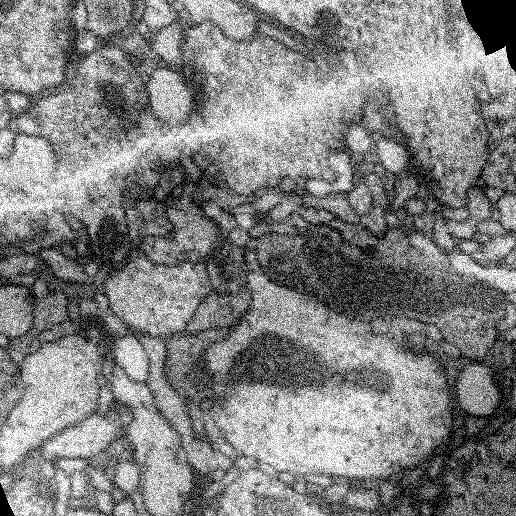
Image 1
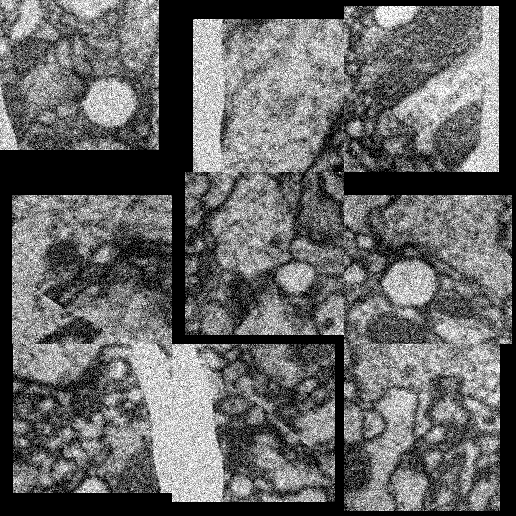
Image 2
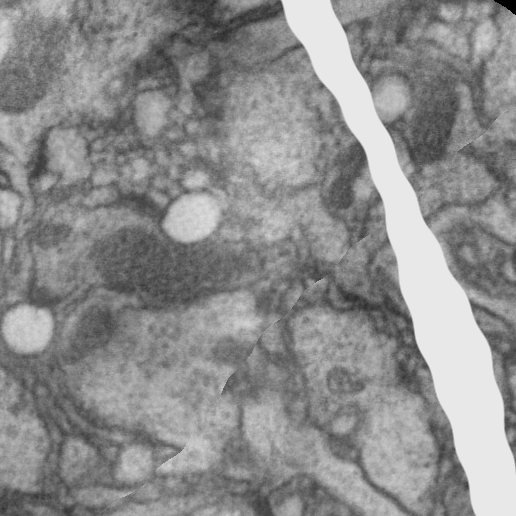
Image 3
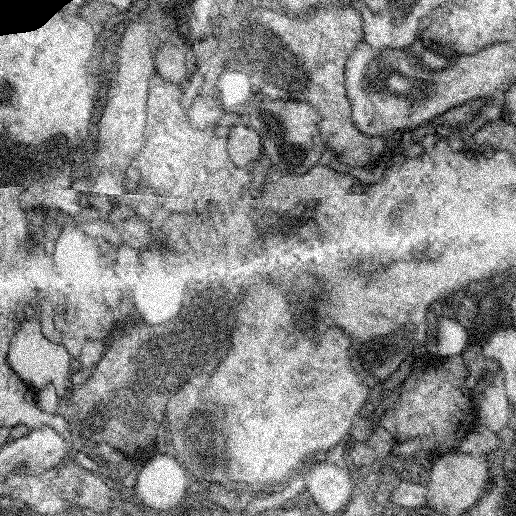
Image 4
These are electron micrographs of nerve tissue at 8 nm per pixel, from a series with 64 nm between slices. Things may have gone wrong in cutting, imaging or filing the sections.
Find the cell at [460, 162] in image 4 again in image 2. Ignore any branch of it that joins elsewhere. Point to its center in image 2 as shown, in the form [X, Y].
[254, 235]

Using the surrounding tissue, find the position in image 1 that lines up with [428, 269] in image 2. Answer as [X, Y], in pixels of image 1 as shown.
[190, 107]

